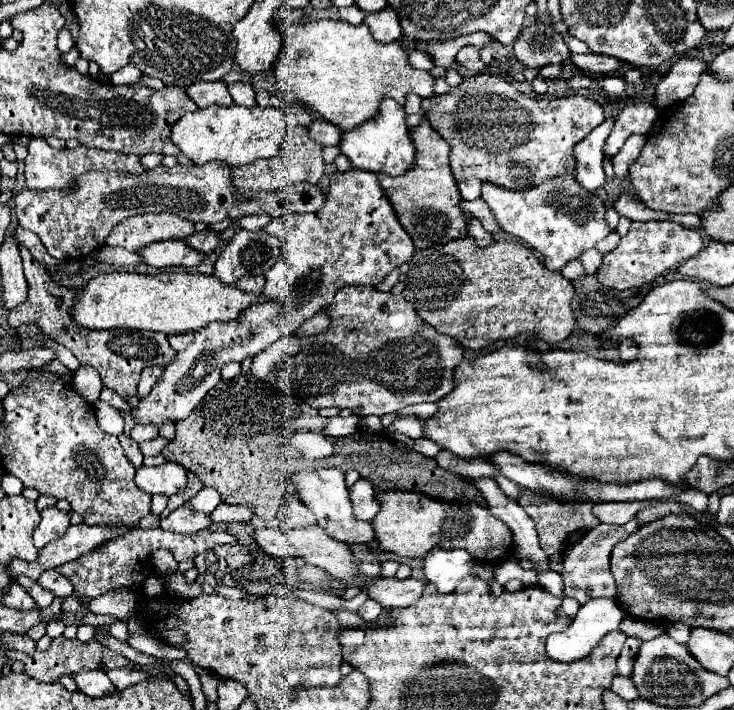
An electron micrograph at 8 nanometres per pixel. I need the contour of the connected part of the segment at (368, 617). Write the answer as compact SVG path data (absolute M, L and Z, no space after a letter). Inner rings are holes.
M365 600L361 606L359 606L359 610L357 610L357 614L365 620L365 622L373 622L379 614L381 614L381 606L379 604L375 604L375 600Z

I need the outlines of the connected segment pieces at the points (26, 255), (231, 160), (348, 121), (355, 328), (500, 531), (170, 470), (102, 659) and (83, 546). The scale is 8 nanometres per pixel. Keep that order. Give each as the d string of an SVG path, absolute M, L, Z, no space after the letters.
M19 246L19 254L23 260L25 278L29 282L29 296L23 302L23 306L15 308L15 312L9 312L7 324L9 324L11 332L17 332L17 328L21 328L25 324L35 324L45 338L49 338L57 344L63 344L67 350L71 350L75 354L75 358L81 364L93 366L99 372L103 384L107 388L115 390L121 398L137 396L137 382L139 382L139 374L143 368L155 366L155 364L163 366L163 364L167 364L167 360L171 360L171 356L175 356L175 350L169 346L167 336L161 332L149 332L149 330L141 332L141 330L125 330L125 328L87 330L87 328L79 326L71 318L71 308L75 306L77 290L65 288L65 286L59 286L57 282L53 282L47 268L41 266L25 246Z
M207 106L195 112L187 112L171 130L171 140L179 150L197 166L207 162L223 162L227 166L243 166L259 158L271 158L277 154L287 132L295 130L297 118L285 114L279 108L245 108L245 106Z
M279 20L275 22L275 30L281 34L281 50L273 70L275 88L293 94L297 102L319 112L341 130L351 130L371 120L383 96L403 104L407 92L417 92L421 98L433 94L435 78L425 70L413 70L399 42L377 42L367 24L353 26L337 20L289 24Z
M341 288L331 304L331 322L323 334L301 338L297 334L279 338L269 348L259 352L251 364L251 376L275 384L297 398L303 398L313 408L349 408L357 416L385 416L405 406L421 402L439 402L453 390L455 368L465 360L465 348L451 336L439 334L435 328L419 320L415 308L401 294L379 292L367 288Z
M379 492L377 500L381 504L379 514L375 516L373 530L379 550L393 552L407 558L423 558L433 548L443 550L467 550L471 558L483 564L495 564L503 560L511 550L511 530L497 520L489 508L483 508L475 502L467 504L449 504L421 496L417 492Z
M167 462L163 466L151 466L151 468L143 466L135 474L135 484L151 496L155 494L173 496L185 490L187 470L175 462Z
M57 636L53 638L49 650L45 652L33 652L33 654L25 654L25 652L15 652L15 650L7 650L5 656L9 660L19 660L25 664L25 672L31 674L35 680L41 682L57 682L63 674L71 676L77 670L95 670L95 668L103 668L103 670L111 670L111 668L121 668L121 666L129 666L131 662L127 658L123 658L121 654L111 652L109 648L101 646L97 640L91 640L89 644L81 644L79 640L67 640L65 636Z
M77 524L77 526L69 526L67 532L47 544L45 548L39 550L39 558L35 560L35 564L27 564L23 560L13 560L7 566L7 572L15 578L19 574L29 576L31 580L37 580L41 576L41 572L49 570L49 568L57 568L59 564L71 562L95 548L99 548L105 542L111 542L123 534L127 534L129 528L123 524L117 526L89 526L89 524Z

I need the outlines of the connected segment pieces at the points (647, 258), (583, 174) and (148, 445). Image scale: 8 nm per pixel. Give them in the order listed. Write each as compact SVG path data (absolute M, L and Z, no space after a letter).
M633 222L629 234L621 238L619 246L603 256L603 264L597 272L599 282L605 288L627 290L653 282L659 274L667 272L675 264L685 262L703 248L703 238L697 230L683 228L671 222Z
M613 118L605 120L595 128L587 138L583 138L575 148L573 156L577 162L577 180L589 192L603 188L605 172L603 172L603 144L613 128Z
M155 438L155 440L143 442L141 444L141 452L143 452L143 456L159 456L161 450L165 448L165 444L169 444L169 442L165 442L163 438Z

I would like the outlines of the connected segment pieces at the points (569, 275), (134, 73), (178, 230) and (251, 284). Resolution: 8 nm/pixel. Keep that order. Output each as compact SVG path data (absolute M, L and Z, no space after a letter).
M573 260L571 264L567 264L567 268L563 268L563 272L561 272L567 280L577 280L577 278L581 278L583 274L585 274L585 268L583 268L583 264L579 262L579 260Z
M125 66L119 72L111 74L109 76L109 82L113 82L113 84L133 84L133 82L139 82L141 76L143 74L135 66Z
M139 214L119 222L107 236L107 246L121 246L129 252L135 252L157 240L187 238L191 236L193 224L171 214Z
M243 276L243 278L237 280L237 286L243 288L245 292L261 294L261 290L265 286L265 276Z

